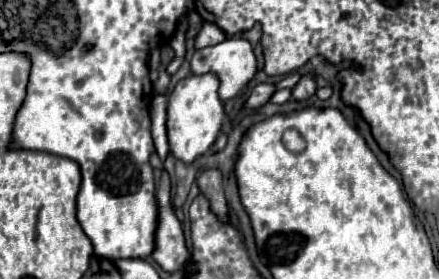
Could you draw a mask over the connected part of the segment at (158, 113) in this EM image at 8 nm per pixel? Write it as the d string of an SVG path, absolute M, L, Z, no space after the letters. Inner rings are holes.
M156 94L150 104L150 118L152 118L152 138L158 156L164 160L168 152L168 140L166 140L166 100L168 94Z

